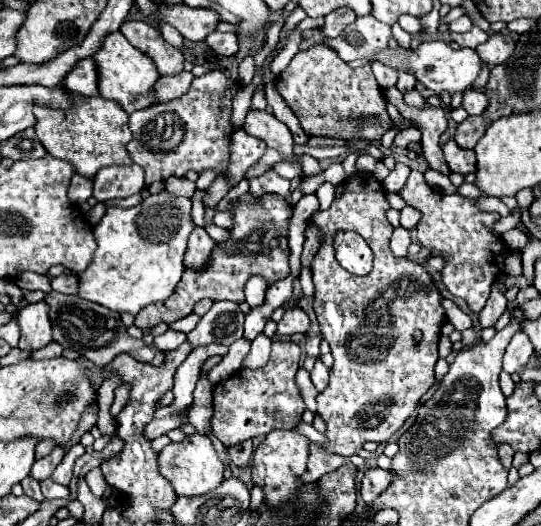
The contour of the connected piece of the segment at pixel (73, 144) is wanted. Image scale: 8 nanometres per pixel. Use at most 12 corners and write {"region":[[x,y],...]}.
{"region":[[71,94],[75,112],[35,106],[37,138],[77,174],[131,166],[127,112]]}

